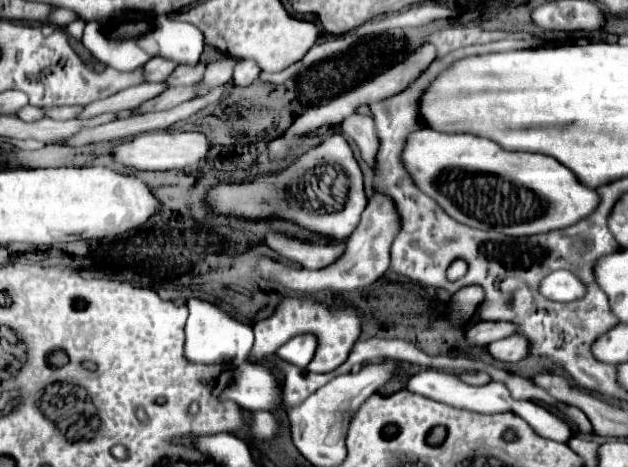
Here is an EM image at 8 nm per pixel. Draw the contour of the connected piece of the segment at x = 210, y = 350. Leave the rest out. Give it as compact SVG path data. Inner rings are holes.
M191 297L187 301L187 307L189 307L189 319L187 319L187 327L185 327L185 335L187 335L185 355L187 355L187 359L193 363L231 361L233 365L241 365L253 347L253 327L237 321L221 307L209 303L209 301L203 301L203 299Z

